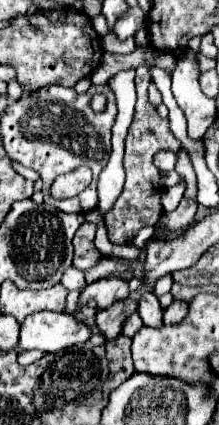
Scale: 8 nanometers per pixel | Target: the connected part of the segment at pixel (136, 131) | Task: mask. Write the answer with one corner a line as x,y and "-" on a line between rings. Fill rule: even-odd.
136,68
136,90
138,90
138,102
136,102
136,114
132,120
132,126
126,136
126,154
124,154
124,168
126,168
126,184
122,194
118,196
112,210
104,216
104,224
108,230
108,238
114,244
130,244
132,238
138,234
144,226
158,224
162,216
162,186
160,186
160,170
154,166
154,154
158,150
180,150
180,140
172,134
170,122
166,118
160,118
156,108
148,102
148,86
152,78
147,68

